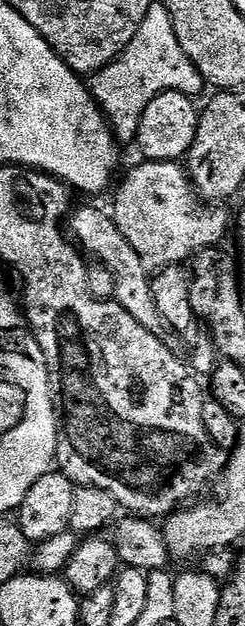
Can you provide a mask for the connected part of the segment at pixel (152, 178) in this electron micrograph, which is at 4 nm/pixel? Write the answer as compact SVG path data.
M141 161L122 181L113 199L111 214L119 233L127 237L131 249L139 253L146 267L176 267L192 260L206 247L218 246L229 227L227 212L200 211L197 203L199 196L193 189L193 180L180 162Z

